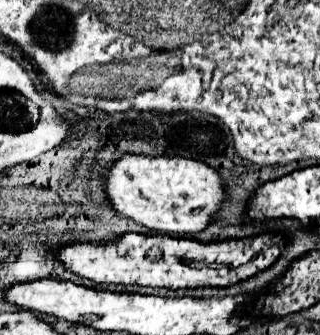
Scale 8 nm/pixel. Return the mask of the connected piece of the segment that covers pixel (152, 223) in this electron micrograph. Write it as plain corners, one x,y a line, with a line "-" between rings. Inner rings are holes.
123,156
107,172
105,192
113,208
135,220
137,224
147,226
149,230
165,232
169,236
185,236
205,230
221,210
227,194
225,182
205,162
189,158
149,158
149,156

